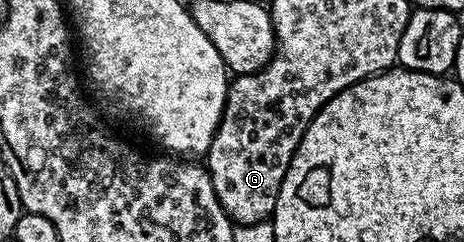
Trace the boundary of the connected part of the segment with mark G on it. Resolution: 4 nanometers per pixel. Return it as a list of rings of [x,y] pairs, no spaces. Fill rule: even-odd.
[[[267,66],[257,73],[236,75],[227,88],[227,100],[217,133],[205,156],[205,166],[211,175],[213,189],[220,205],[236,224],[262,223],[275,214],[277,197],[285,181],[293,153],[316,113],[320,103],[295,103],[295,91],[267,91]]]

